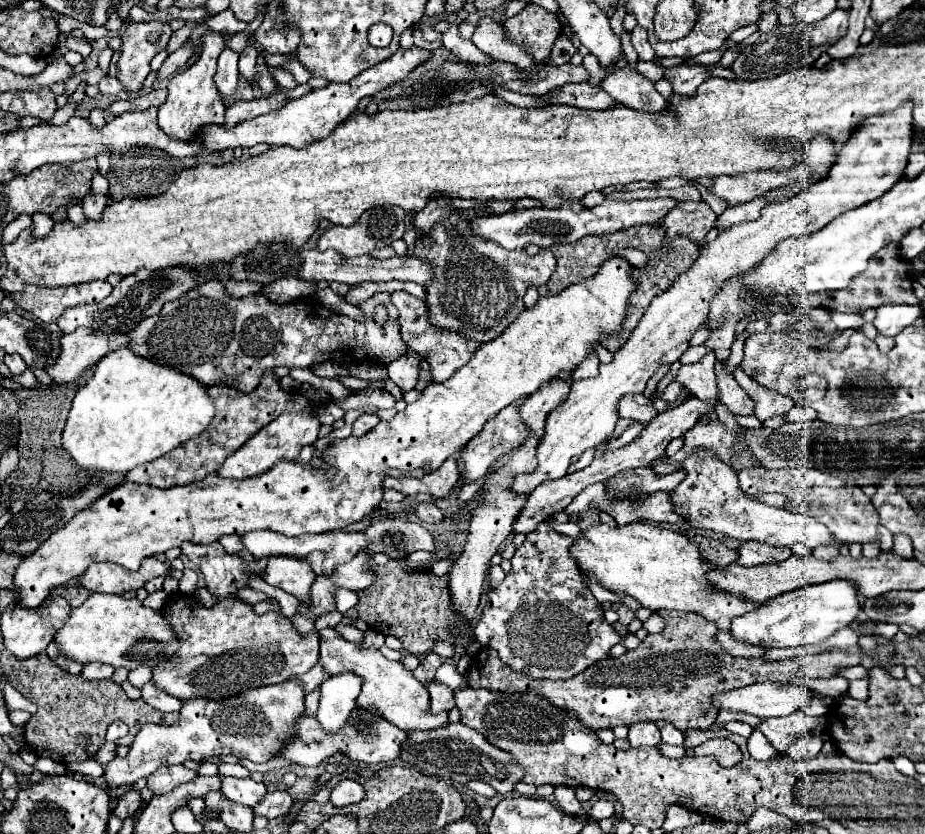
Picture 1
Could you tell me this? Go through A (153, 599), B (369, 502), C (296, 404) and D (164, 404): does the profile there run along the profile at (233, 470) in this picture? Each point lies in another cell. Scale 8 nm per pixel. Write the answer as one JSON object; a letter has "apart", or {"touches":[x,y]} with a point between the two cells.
{"A":"apart","B":{"touches":[258,474]},"C":{"touches":[259,430]},"D":"apart"}

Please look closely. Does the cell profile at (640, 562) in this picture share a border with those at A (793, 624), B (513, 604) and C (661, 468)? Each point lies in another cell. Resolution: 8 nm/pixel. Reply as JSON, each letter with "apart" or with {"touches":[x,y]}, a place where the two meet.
{"A":{"touches":[742,614]},"B":{"touches":[577,561]},"C":"apart"}

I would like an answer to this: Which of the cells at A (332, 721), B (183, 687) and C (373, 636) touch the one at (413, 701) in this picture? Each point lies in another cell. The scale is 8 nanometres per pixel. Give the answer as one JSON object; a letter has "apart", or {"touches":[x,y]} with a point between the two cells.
{"A":{"touches":[355,674]},"B":{"touches":[319,648]},"C":{"touches":[367,647]}}

